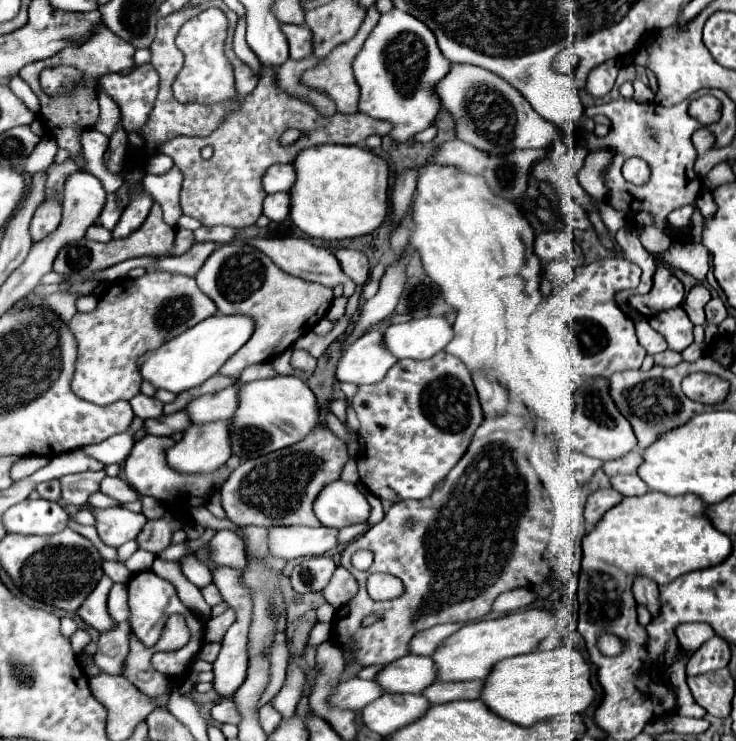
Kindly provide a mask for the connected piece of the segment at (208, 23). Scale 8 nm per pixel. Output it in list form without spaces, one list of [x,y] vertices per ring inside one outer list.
[[[218,8],[204,10],[202,14],[194,16],[180,28],[180,32],[176,36],[176,44],[186,46],[184,48],[186,62],[174,82],[174,98],[176,100],[212,104],[212,102],[230,100],[236,96],[232,64],[228,62],[224,48],[222,48],[226,34],[228,34],[228,18]]]

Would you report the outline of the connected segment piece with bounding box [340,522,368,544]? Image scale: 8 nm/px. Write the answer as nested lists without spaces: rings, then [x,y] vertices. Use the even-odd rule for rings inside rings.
[[[364,522],[364,524],[356,524],[356,526],[350,526],[350,528],[342,528],[340,530],[340,540],[342,542],[352,542],[352,540],[356,540],[360,534],[364,534],[368,530],[368,522]]]

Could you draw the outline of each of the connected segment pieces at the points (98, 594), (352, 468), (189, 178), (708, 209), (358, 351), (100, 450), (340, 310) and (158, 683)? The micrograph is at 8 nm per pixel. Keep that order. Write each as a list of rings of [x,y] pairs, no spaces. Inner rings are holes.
[[[102,576],[98,586],[92,590],[92,594],[84,600],[84,604],[76,612],[90,628],[96,628],[98,632],[106,632],[116,624],[112,622],[112,618],[108,618],[108,608],[106,608],[108,590],[112,588],[112,584],[114,582],[108,576]]]
[[[350,458],[348,462],[346,462],[346,466],[344,466],[344,470],[342,470],[342,476],[340,478],[344,478],[346,482],[358,482],[358,470],[356,470],[356,458]]]
[[[262,66],[260,82],[254,88],[254,92],[248,94],[240,112],[228,116],[222,122],[222,126],[218,126],[206,138],[180,136],[180,138],[174,138],[172,142],[166,142],[158,150],[170,156],[174,160],[174,166],[178,166],[184,172],[184,184],[180,192],[180,204],[184,214],[200,220],[204,226],[222,224],[230,228],[246,228],[256,224],[256,220],[262,214],[262,202],[266,198],[262,178],[270,166],[288,164],[302,150],[310,146],[362,144],[372,134],[386,136],[388,130],[390,130],[388,122],[368,118],[366,114],[360,114],[360,112],[334,114],[332,118],[320,118],[320,114],[316,114],[312,106],[288,96],[276,86],[274,68],[268,70],[266,66]],[[288,128],[298,128],[306,136],[300,138],[296,144],[284,148],[280,146],[278,138]],[[204,146],[214,148],[214,156],[210,160],[204,160],[200,156],[200,150]]]
[[[702,191],[697,198],[697,205],[700,207],[701,213],[706,218],[714,216],[717,206],[712,198],[711,193]]]
[[[370,330],[344,350],[336,376],[340,382],[354,382],[358,386],[376,384],[396,362],[398,358],[384,346],[382,330]]]
[[[135,417],[130,430],[126,430],[124,434],[118,434],[118,436],[112,436],[110,440],[104,440],[100,444],[94,444],[94,446],[86,446],[84,450],[88,454],[92,454],[96,460],[104,462],[104,464],[120,464],[126,460],[126,456],[130,454],[132,450],[132,444],[134,444],[134,438],[132,434],[140,430],[144,425],[145,420]]]
[[[340,296],[340,298],[336,298],[336,300],[332,302],[332,308],[328,310],[326,318],[334,322],[334,320],[338,320],[338,318],[344,314],[344,310],[346,310],[346,298],[344,298],[344,296]]]
[[[130,634],[130,652],[124,660],[122,676],[128,678],[142,694],[158,698],[162,694],[168,694],[174,682],[168,680],[164,674],[152,670],[150,658],[152,658],[152,648],[144,648],[142,642],[134,634]]]

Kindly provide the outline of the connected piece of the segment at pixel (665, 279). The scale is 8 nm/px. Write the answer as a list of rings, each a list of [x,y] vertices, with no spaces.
[[[658,264],[652,290],[644,296],[632,296],[630,306],[640,314],[646,314],[646,308],[650,308],[652,312],[668,310],[668,308],[680,306],[682,300],[684,300],[682,282],[676,276],[672,276],[672,272],[666,266]]]

